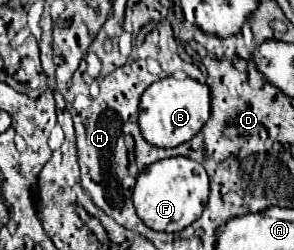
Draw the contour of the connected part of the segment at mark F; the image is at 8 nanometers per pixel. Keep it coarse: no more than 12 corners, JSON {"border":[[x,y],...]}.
{"border":[[186,156],[144,168],[140,220],[180,232],[208,204],[208,174]]}

